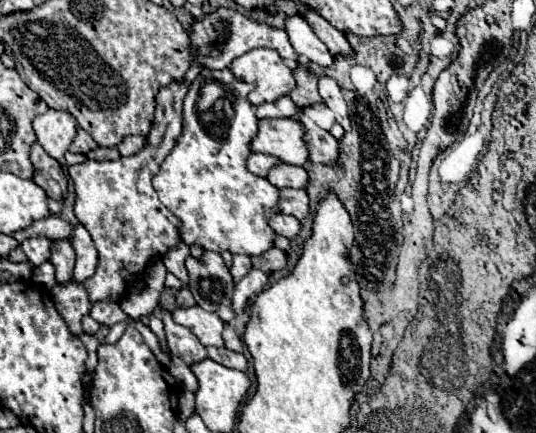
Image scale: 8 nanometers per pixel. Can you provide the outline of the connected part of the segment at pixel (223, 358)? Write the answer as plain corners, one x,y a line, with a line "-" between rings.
210,346
210,348
208,348
208,356
210,356
214,362
218,362
218,364
222,364
222,366
226,366
226,368
234,368
234,370
242,370
242,372
246,370
246,358
244,358
242,354
238,354
238,352

